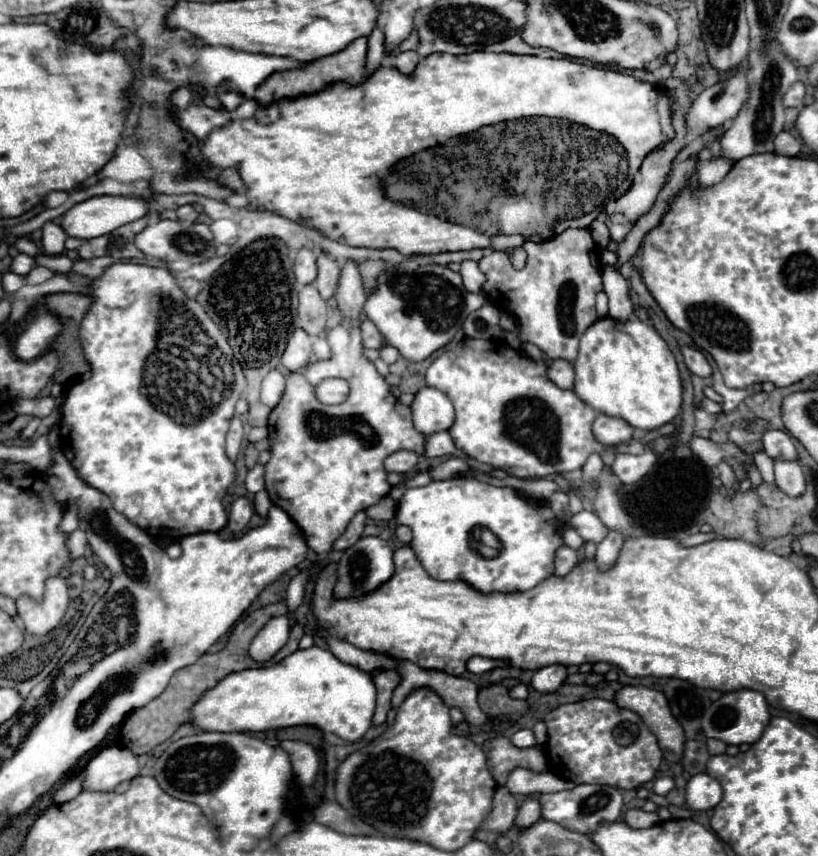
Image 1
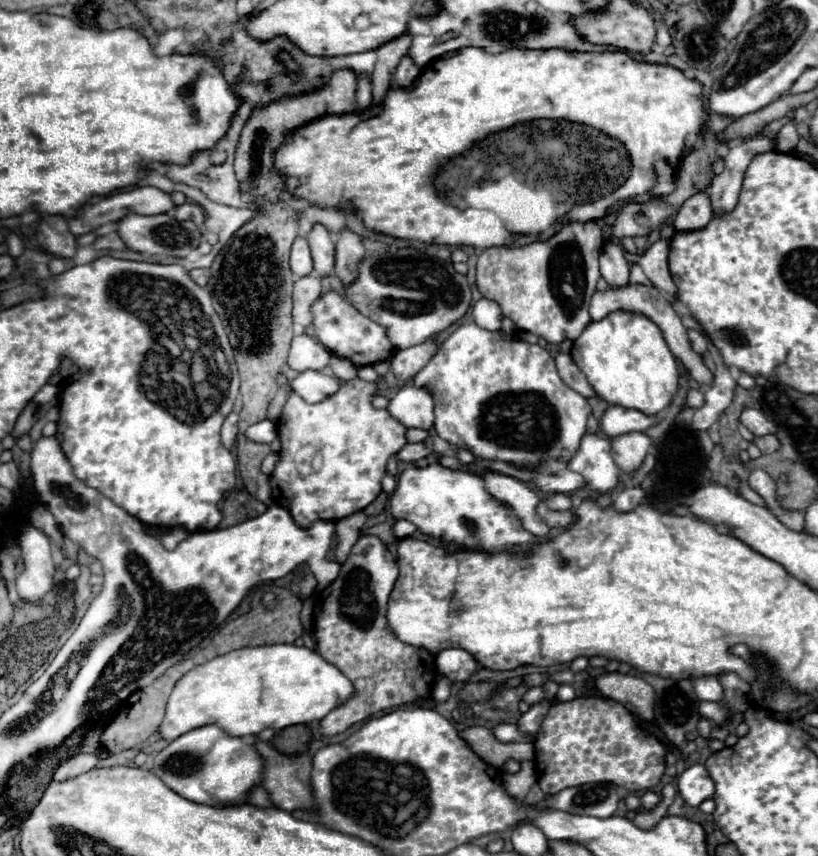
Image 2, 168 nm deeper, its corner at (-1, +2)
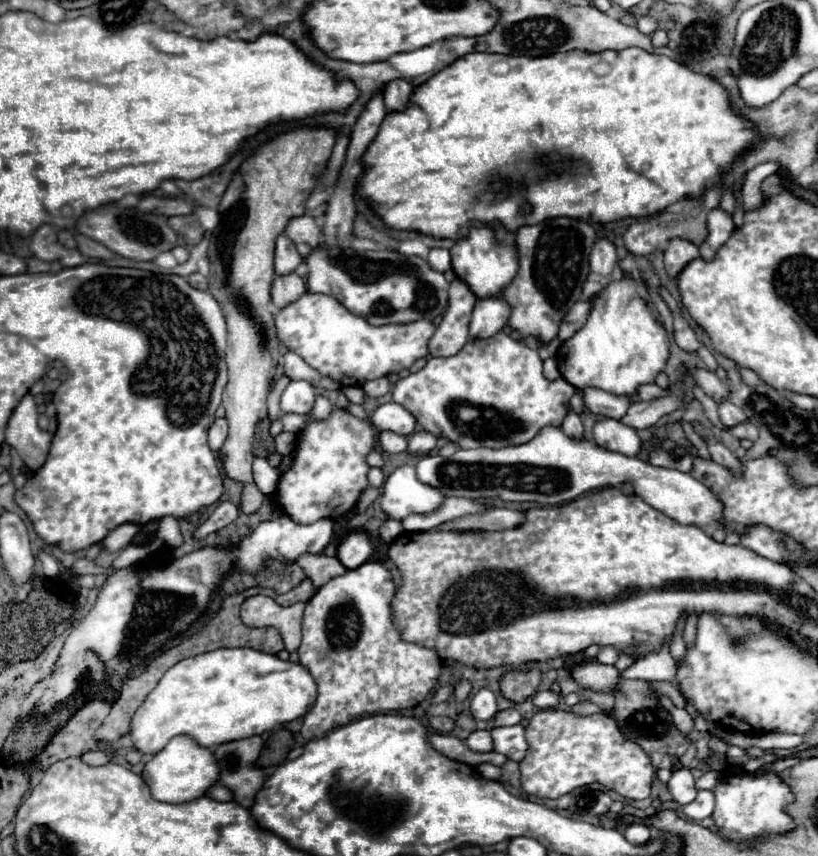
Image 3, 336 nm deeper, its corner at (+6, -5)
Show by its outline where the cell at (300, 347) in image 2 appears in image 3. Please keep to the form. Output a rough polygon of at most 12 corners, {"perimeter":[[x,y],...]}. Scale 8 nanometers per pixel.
{"perimeter":[[285,353],[285,375],[313,387],[339,389],[339,383],[319,375],[297,353]]}

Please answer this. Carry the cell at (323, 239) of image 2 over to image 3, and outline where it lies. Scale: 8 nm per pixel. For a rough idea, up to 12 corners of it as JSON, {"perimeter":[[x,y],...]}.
{"perimeter":[[309,213],[291,217],[285,235],[307,257],[321,243],[321,223]]}

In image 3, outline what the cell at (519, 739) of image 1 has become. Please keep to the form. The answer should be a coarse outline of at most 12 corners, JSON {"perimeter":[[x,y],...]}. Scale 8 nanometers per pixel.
{"perimeter":[[473,731],[463,741],[471,751],[491,751],[489,731]]}

